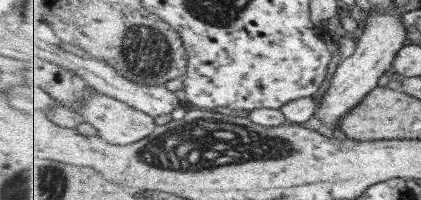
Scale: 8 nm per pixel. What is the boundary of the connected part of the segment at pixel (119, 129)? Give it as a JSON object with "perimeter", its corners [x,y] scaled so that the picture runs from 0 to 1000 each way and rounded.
{"perimeter":[[[240,465],[211,485],[183,565],[192,565],[202,605],[268,725],[328,715],[354,685],[375,630],[368,585]]]}

